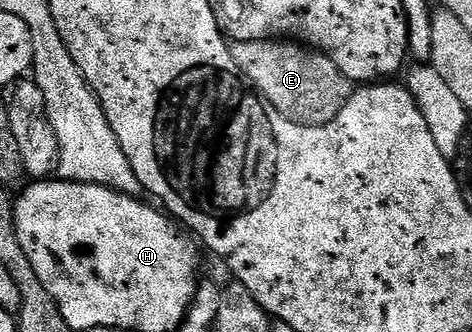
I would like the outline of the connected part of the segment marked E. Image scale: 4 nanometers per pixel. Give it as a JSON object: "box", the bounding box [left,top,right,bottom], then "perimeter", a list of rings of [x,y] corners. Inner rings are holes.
{"box":[229,40,353,127],"perimeter":[[[294,40],[231,41],[229,48],[236,70],[242,74],[245,81],[252,85],[250,88],[262,97],[278,116],[286,121],[292,121],[295,125],[308,125],[309,127],[327,125],[339,114],[341,107],[345,107],[348,97],[353,92],[352,82],[347,80],[347,76],[339,70],[337,63],[333,63],[333,59],[329,59],[318,49],[296,43]]]}

